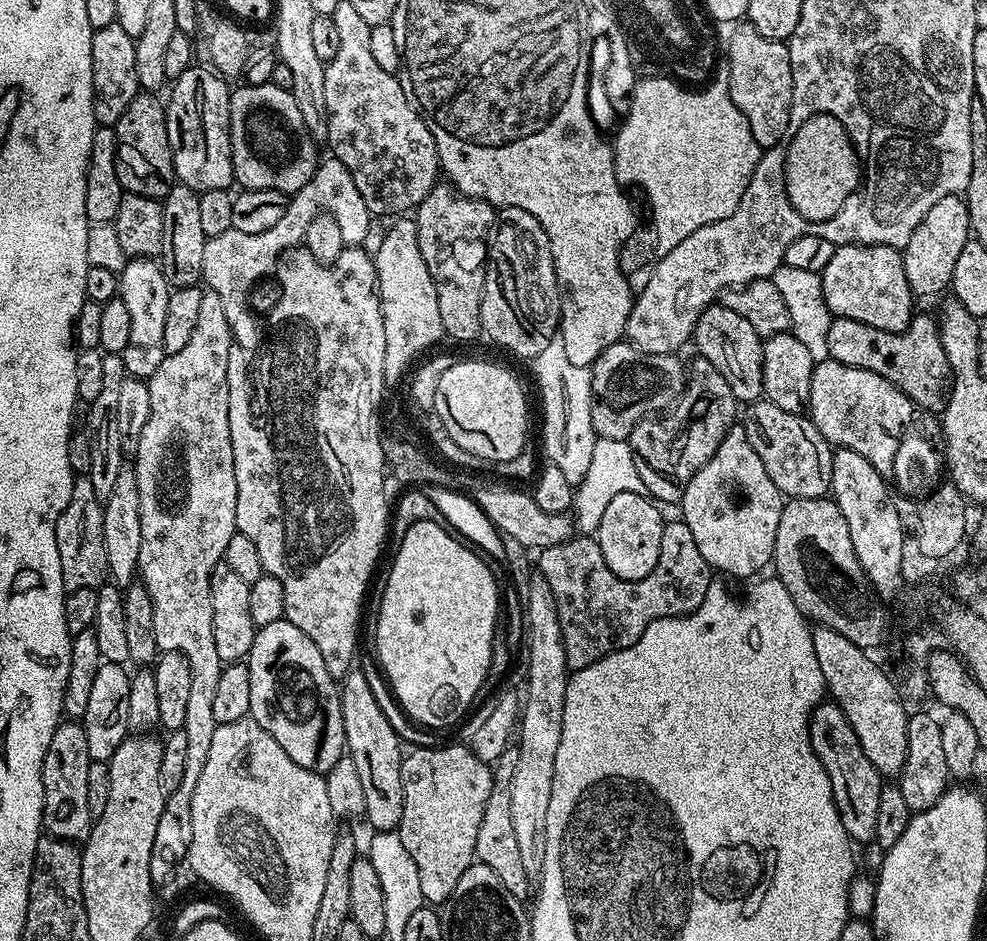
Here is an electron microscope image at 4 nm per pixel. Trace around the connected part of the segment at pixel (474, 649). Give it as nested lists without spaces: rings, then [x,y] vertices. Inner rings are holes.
[[[430,518],[426,522],[414,522],[414,526],[410,526],[410,530],[406,530],[406,538],[402,538],[395,549],[397,552],[396,557],[392,560],[392,569],[386,572],[386,590],[382,594],[382,610],[375,613],[374,620],[376,620],[377,652],[375,655],[378,657],[379,667],[386,677],[392,695],[395,696],[401,709],[417,725],[439,730],[438,728],[444,728],[447,724],[454,723],[471,706],[472,699],[479,694],[480,687],[484,684],[484,679],[493,671],[490,666],[490,658],[492,657],[492,639],[495,638],[498,627],[496,615],[500,612],[500,592],[496,589],[496,580],[492,577],[491,570],[484,565],[485,557],[473,551],[463,539],[453,535],[443,523],[435,524],[435,521]]]

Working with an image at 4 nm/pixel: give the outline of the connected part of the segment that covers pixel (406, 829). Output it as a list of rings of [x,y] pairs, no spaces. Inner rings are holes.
[[[444,744],[424,748],[413,747],[402,761],[402,818],[398,833],[407,853],[418,870],[422,898],[432,906],[443,905],[454,894],[458,878],[466,874],[468,867],[476,860],[478,826],[492,789],[493,769],[472,753],[471,747],[460,744]]]

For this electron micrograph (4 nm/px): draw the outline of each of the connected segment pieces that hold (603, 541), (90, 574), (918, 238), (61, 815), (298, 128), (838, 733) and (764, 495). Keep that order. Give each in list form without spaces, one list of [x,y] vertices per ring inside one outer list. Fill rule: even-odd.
[[[622,493],[615,495],[603,511],[602,520],[594,533],[594,538],[606,558],[606,566],[623,580],[641,580],[654,570],[660,561],[662,550],[662,530],[665,517],[660,517],[661,509],[647,495],[642,493]]]
[[[86,478],[73,479],[70,502],[56,523],[58,558],[62,558],[62,582],[65,593],[83,588],[99,589],[108,576],[106,546],[102,546],[102,518],[104,506],[94,494],[94,486]]]
[[[947,195],[927,211],[902,249],[906,280],[915,297],[932,296],[951,285],[955,263],[971,236],[969,211],[961,195]]]
[[[65,719],[54,730],[50,746],[46,746],[46,758],[42,762],[42,790],[44,791],[43,831],[57,840],[83,842],[92,832],[94,817],[89,803],[89,771],[93,760],[86,747],[86,730],[83,723]]]
[[[272,83],[233,87],[230,102],[230,146],[234,180],[241,189],[278,190],[295,194],[312,183],[316,172],[318,155],[317,141],[306,130],[298,102],[294,102],[291,91]]]
[[[822,702],[812,711],[808,733],[814,754],[818,754],[818,762],[822,762],[830,778],[830,790],[834,794],[842,826],[846,826],[846,834],[857,845],[873,843],[878,830],[878,794],[882,794],[886,784],[880,772],[874,770],[874,762],[866,758],[858,734],[854,734],[854,726],[850,726],[846,714],[838,705]]]
[[[734,426],[724,435],[718,450],[690,478],[690,482],[684,487],[684,496],[680,500],[678,508],[682,510],[682,518],[686,526],[690,526],[690,534],[694,534],[694,543],[698,546],[698,554],[706,558],[706,562],[717,573],[729,572],[732,576],[752,576],[760,572],[764,567],[773,563],[774,538],[778,534],[778,518],[782,514],[786,500],[770,482],[770,474],[766,474],[766,466],[762,466],[762,458],[754,446],[750,446],[750,438],[746,438],[746,430],[743,426]]]

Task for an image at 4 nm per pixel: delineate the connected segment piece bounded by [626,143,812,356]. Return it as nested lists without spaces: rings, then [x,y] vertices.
[[[787,143],[776,144],[773,148],[763,149],[760,161],[754,167],[749,185],[742,194],[741,201],[734,212],[722,222],[710,222],[710,226],[702,226],[702,230],[694,230],[690,238],[682,238],[670,254],[659,257],[651,265],[650,282],[646,282],[646,290],[635,293],[630,318],[628,319],[627,339],[633,346],[646,354],[679,353],[680,347],[692,339],[692,331],[698,318],[711,304],[717,303],[729,288],[742,288],[755,280],[766,280],[772,277],[784,262],[787,246],[795,239],[804,237],[812,230],[795,208],[791,206],[787,194],[787,182],[784,180],[784,163],[787,162]]]

